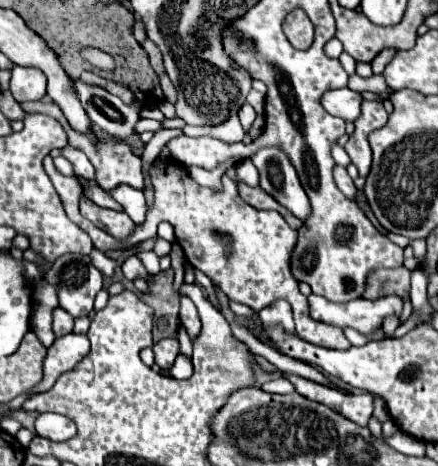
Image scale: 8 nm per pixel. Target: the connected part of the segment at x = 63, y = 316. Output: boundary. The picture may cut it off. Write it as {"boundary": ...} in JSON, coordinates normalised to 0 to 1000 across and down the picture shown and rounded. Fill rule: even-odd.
{"boundary":[[[139,659],[121,667],[121,710],[130,723],[144,723],[153,715],[167,710],[167,680],[158,680],[158,672],[148,672]]]}

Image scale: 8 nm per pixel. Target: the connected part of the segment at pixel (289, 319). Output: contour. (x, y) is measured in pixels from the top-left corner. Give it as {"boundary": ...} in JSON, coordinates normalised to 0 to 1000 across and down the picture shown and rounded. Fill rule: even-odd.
{"boundary":[[[632,642],[623,646],[614,659],[605,659],[605,693],[610,697],[628,697],[642,693],[655,712],[674,712],[674,695],[664,655],[651,642]]]}

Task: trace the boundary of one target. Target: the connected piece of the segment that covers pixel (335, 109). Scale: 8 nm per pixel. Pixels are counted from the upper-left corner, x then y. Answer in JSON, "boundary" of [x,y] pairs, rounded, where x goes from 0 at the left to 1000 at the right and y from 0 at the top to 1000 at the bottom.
{"boundary":[[[783,187],[783,191],[769,191],[769,195],[747,195],[737,208],[733,208],[733,225],[742,230],[742,238],[751,247],[765,247],[765,251],[779,251],[788,260],[811,260],[824,242],[824,204]]]}

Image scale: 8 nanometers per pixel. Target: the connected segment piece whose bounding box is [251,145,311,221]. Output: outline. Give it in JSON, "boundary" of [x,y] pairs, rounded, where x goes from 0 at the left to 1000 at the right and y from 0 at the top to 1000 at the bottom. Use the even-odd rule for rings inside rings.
{"boundary":[[[619,311],[619,315],[596,315],[573,337],[573,345],[591,367],[591,397],[642,440],[651,440],[674,466],[696,474],[710,444],[660,337],[642,328],[642,320],[632,320],[628,311]]]}

